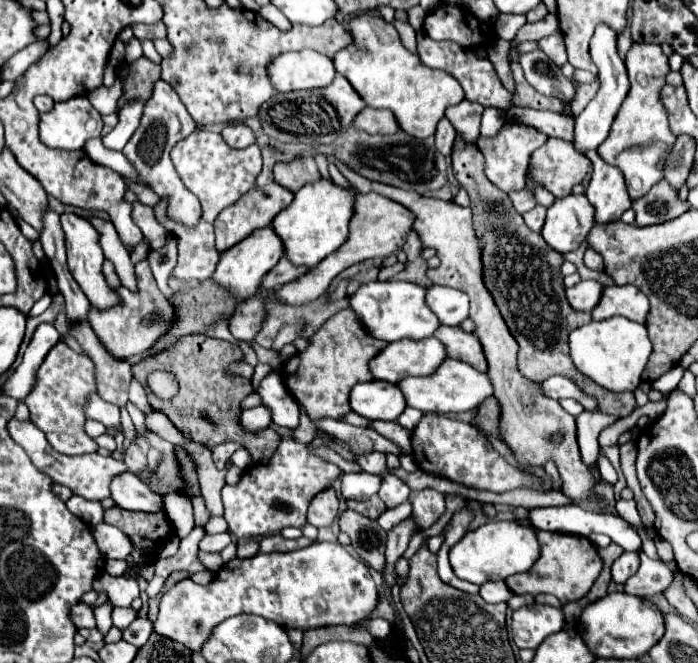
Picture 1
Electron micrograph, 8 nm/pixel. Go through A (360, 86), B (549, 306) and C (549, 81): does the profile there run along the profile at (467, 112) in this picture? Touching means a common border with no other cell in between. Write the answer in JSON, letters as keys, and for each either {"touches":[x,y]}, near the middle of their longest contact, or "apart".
{"A":{"touches":[451,105]},"B":{"touches":[463,138]},"C":"apart"}

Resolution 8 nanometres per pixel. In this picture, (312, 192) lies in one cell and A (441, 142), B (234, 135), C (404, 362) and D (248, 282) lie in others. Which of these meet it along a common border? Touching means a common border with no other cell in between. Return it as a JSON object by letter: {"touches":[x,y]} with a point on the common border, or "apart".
{"A":"apart","B":"apart","C":"apart","D":{"touches":[278,239]}}

